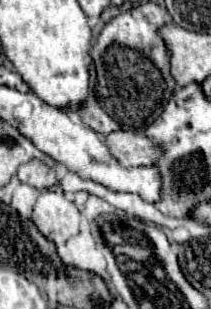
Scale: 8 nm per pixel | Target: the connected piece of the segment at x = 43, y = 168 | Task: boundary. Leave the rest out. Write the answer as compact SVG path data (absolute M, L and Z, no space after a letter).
M32 160L32 162L24 164L18 170L18 178L20 178L20 182L24 182L32 188L38 188L38 190L46 190L46 188L52 188L58 184L56 172L52 168L48 168L46 164L42 164L40 160Z

